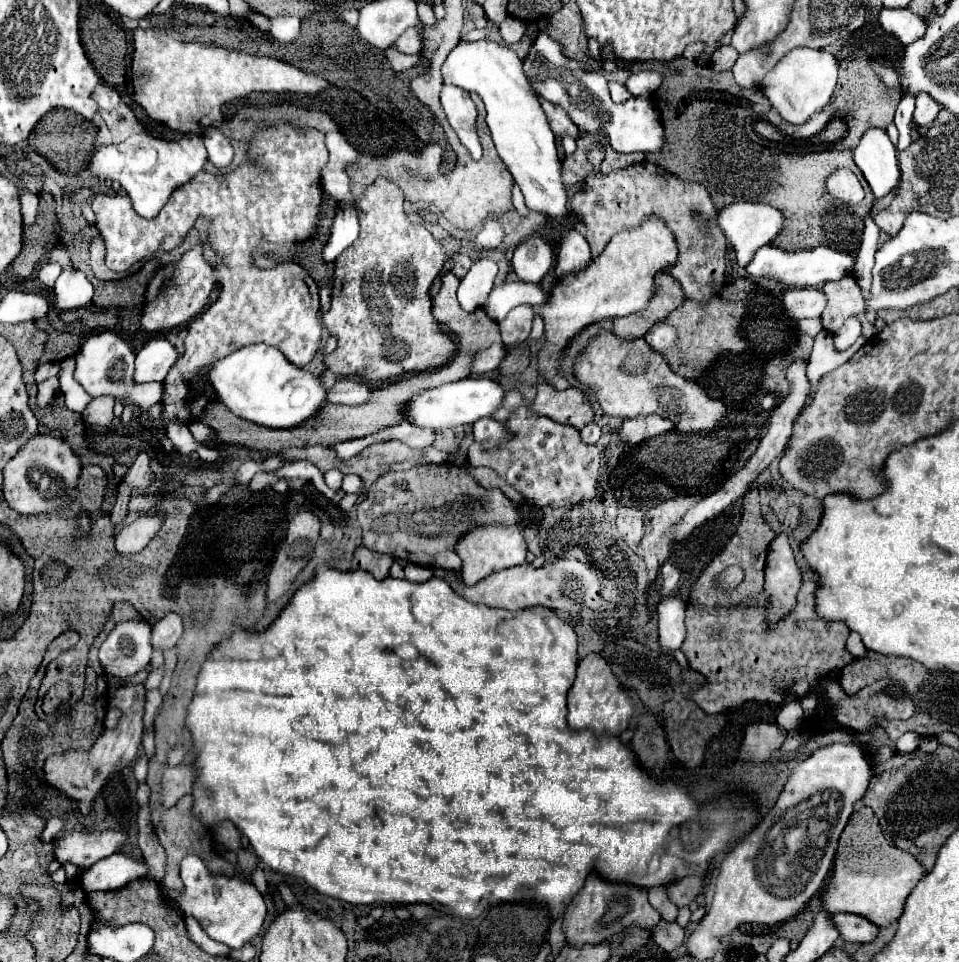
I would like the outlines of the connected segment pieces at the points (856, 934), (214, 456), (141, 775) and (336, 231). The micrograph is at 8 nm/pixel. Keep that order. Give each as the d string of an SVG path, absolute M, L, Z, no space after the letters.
M836 914L834 922L840 930L840 936L848 942L872 942L878 936L878 926L870 920L856 914Z
M206 444L202 446L202 450L200 450L198 454L200 454L200 460L202 460L204 464L210 464L210 466L222 460L222 456L218 454L218 450L216 450L216 448L212 448L212 446L206 446Z
M142 754L136 758L134 762L134 774L136 774L136 780L138 782L144 782L146 780L146 774L148 774L148 754Z
M342 204L334 216L328 242L322 250L322 262L330 264L336 260L336 256L346 250L354 240L358 238L358 214L354 206Z

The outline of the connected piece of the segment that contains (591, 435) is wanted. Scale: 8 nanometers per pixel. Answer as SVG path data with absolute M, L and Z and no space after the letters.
M596 422L586 424L586 428L582 430L582 440L584 440L586 444L596 444L598 438L600 438L600 426L598 426Z

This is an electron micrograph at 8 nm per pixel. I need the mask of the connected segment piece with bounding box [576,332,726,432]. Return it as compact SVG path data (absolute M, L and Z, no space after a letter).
M602 332L580 356L576 364L576 378L592 388L596 392L596 400L600 402L600 408L604 414L614 418L638 418L638 416L670 416L674 420L674 426L678 432L710 432L712 428L720 426L726 418L726 406L718 400L712 400L698 384L688 382L674 374L668 366L668 362L654 352L642 338L638 340L622 340L610 332Z

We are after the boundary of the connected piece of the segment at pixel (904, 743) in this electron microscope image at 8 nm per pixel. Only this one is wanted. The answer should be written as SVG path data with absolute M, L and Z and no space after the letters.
M906 732L904 736L900 736L896 740L896 750L904 750L904 752L912 752L918 748L918 742L920 742L920 736L914 734L914 732Z

